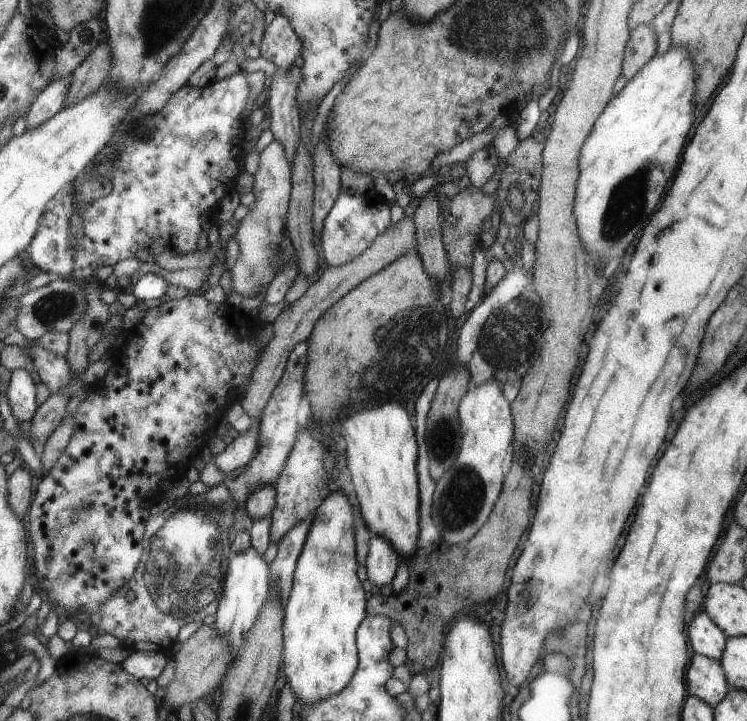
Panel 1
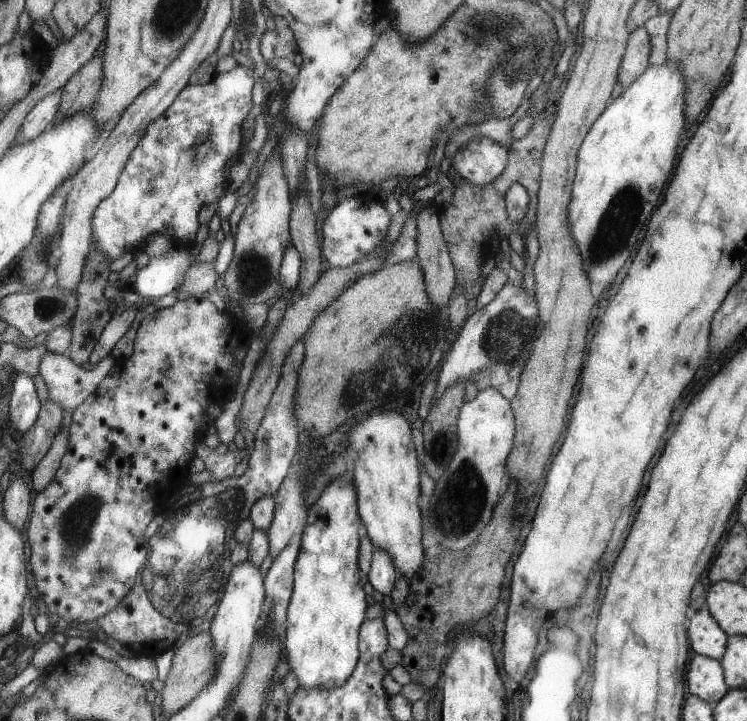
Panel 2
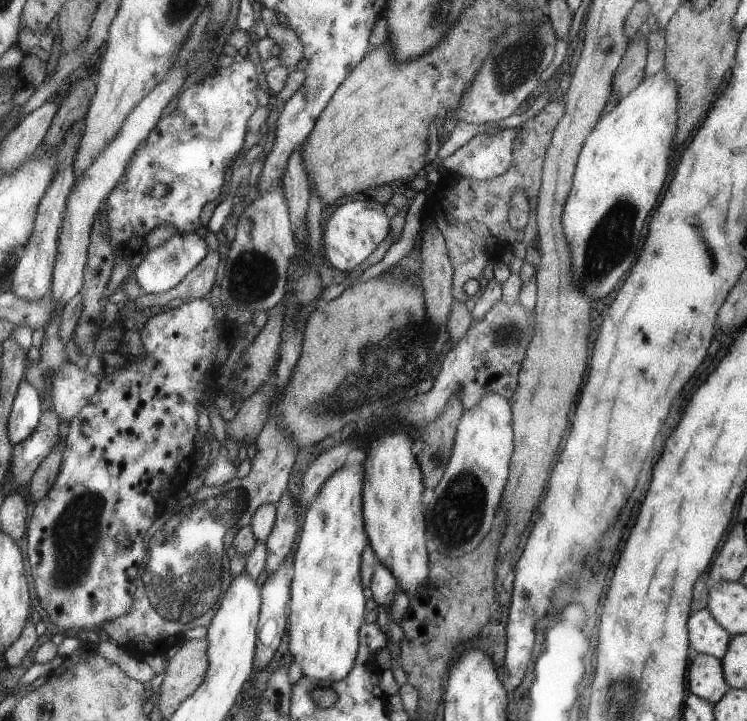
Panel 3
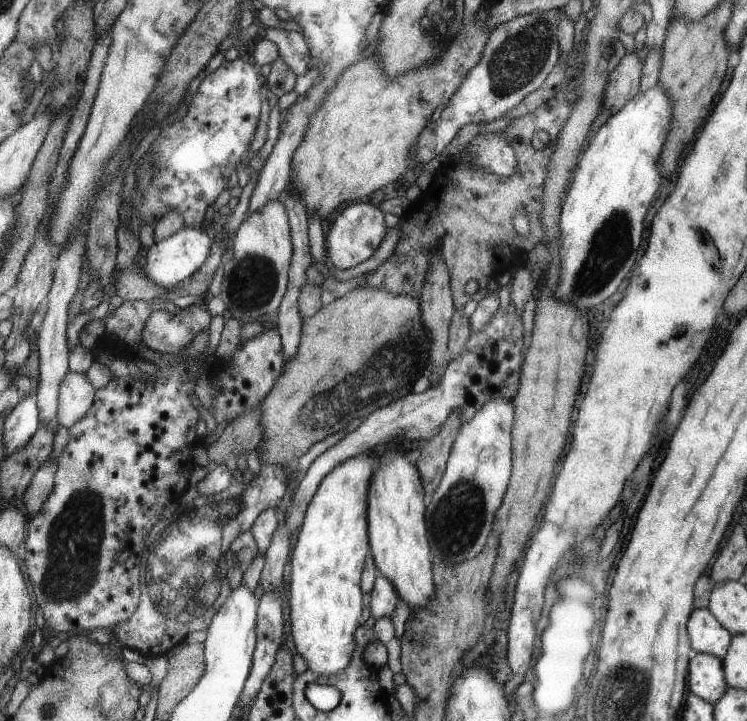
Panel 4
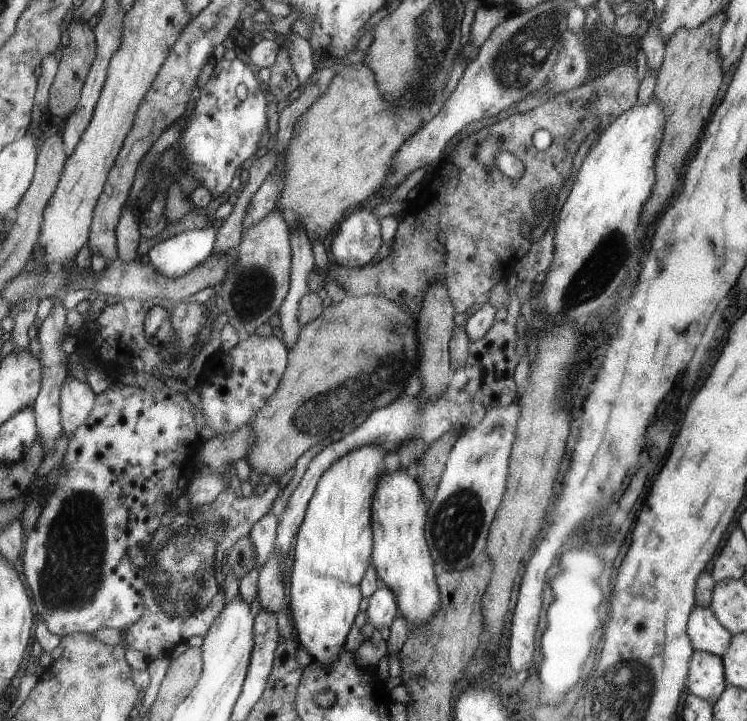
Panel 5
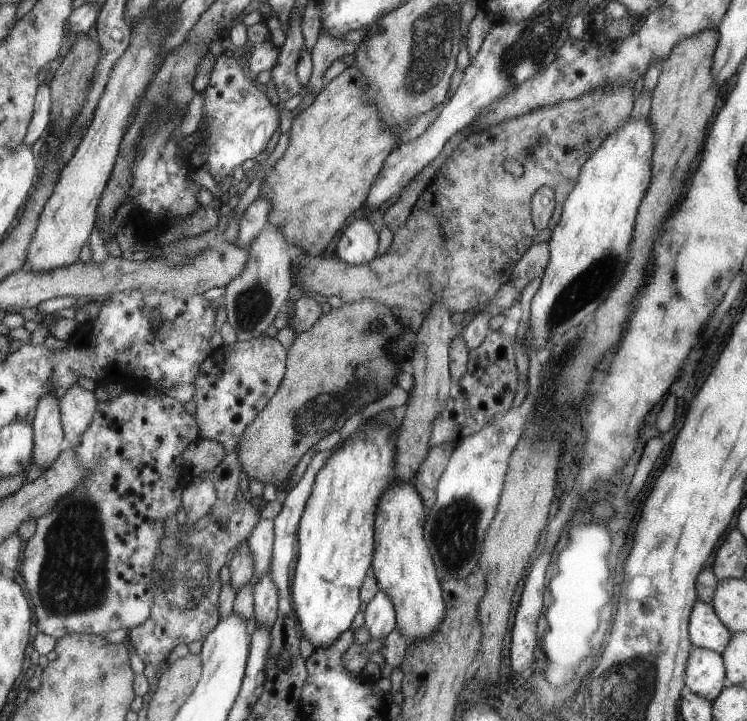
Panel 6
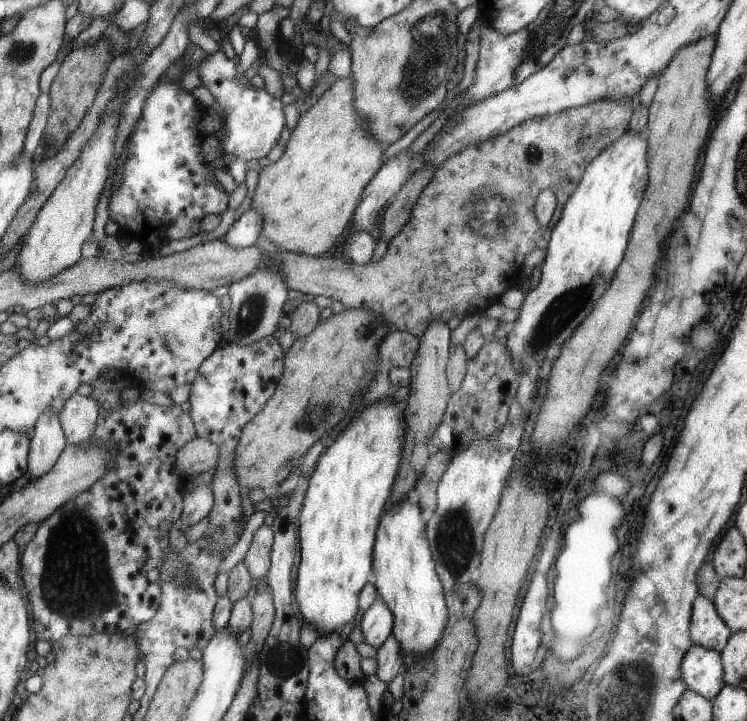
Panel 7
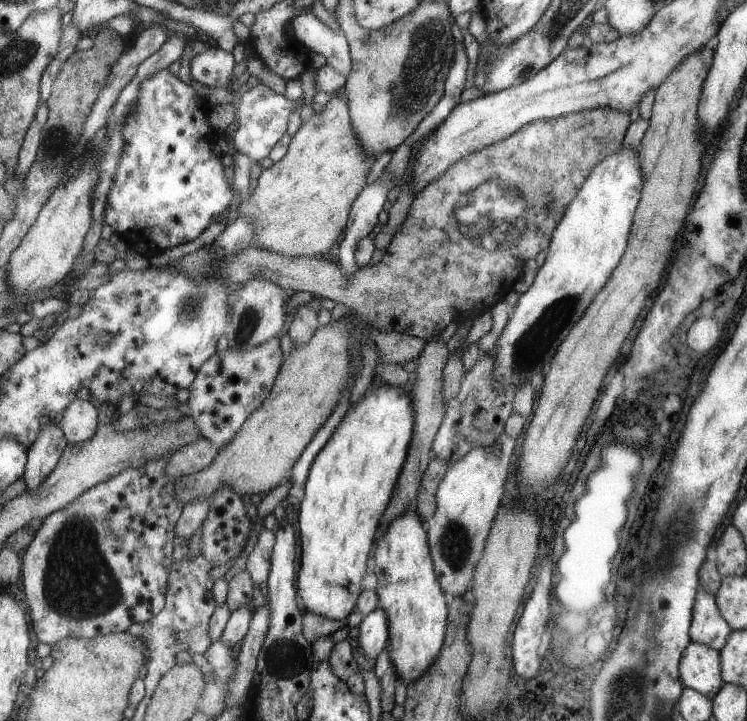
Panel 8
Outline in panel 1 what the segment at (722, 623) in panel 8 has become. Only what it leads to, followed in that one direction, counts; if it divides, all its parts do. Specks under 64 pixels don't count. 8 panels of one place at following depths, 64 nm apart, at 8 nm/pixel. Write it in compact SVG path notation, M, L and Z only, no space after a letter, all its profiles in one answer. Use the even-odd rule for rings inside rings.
M699 610L688 624L687 636L693 654L721 660L727 636L704 610Z

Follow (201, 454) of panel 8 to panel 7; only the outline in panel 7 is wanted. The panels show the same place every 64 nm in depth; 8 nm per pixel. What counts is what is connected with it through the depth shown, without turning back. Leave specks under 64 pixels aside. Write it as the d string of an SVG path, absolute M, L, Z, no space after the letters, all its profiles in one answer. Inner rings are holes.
M199 436L191 439L189 443L183 444L175 455L175 468L179 476L190 476L201 474L211 470L218 459L218 448L216 444Z

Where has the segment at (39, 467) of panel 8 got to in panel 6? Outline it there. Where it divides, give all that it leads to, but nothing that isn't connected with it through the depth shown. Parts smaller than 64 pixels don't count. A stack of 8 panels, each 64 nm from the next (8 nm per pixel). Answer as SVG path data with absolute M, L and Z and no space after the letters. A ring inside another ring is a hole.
M47 392L39 398L30 425L34 429L34 450L30 458L33 464L47 470L61 452L60 444L64 438L58 400L53 394Z

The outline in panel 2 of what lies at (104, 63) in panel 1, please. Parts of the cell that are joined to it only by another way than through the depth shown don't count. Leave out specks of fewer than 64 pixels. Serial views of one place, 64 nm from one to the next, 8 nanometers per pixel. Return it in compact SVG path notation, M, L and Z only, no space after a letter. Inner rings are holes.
M98 53L65 82L61 88L61 103L52 124L61 118L69 118L81 108L90 109L103 78L101 62L102 54Z

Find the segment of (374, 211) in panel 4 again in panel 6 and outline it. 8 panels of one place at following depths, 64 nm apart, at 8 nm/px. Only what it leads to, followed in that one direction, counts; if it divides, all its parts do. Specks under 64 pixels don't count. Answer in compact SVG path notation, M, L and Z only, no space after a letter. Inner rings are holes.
M358 214L352 217L347 228L343 228L343 234L335 241L331 254L345 264L362 265L370 262L375 256L375 250L377 250L377 228L369 223L365 214Z

